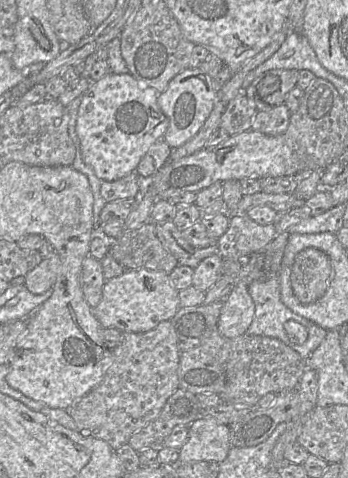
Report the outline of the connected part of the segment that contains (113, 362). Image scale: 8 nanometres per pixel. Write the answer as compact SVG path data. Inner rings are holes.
M171 320L163 321L147 332L124 333L121 344L111 350L110 367L101 383L68 409L79 433L83 436L101 439L107 442L113 450L118 450L128 444L134 433L159 416L167 399L179 388L180 354Z

